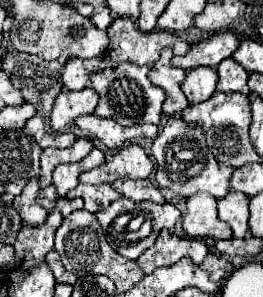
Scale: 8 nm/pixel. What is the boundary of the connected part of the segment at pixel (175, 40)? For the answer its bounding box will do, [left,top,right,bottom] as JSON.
[109,16,189,66]

